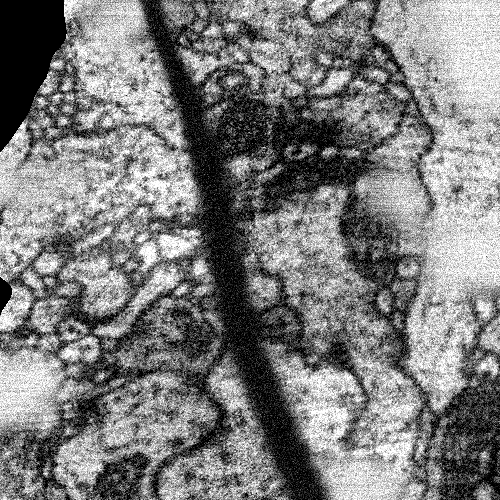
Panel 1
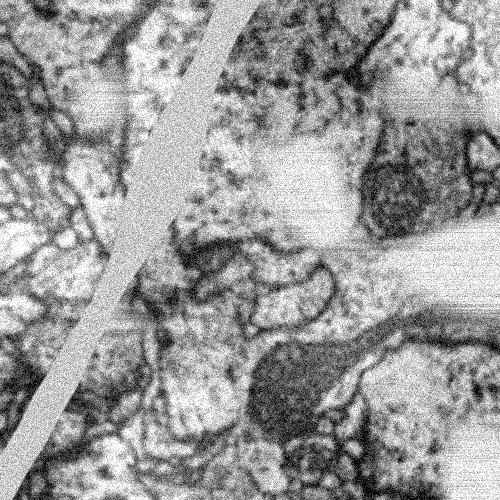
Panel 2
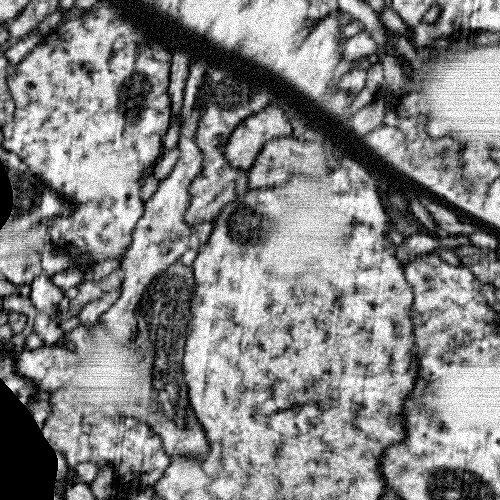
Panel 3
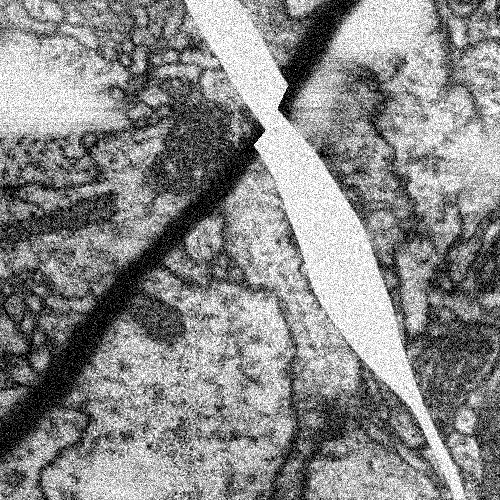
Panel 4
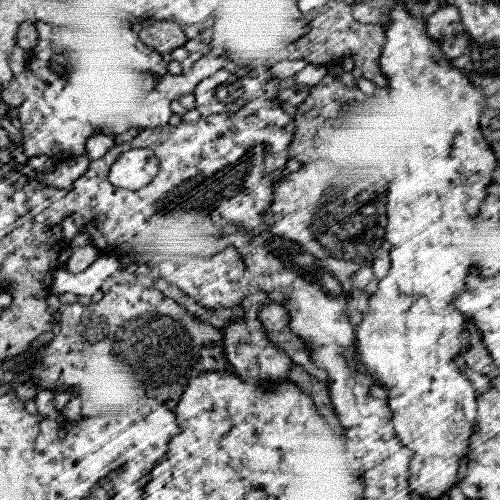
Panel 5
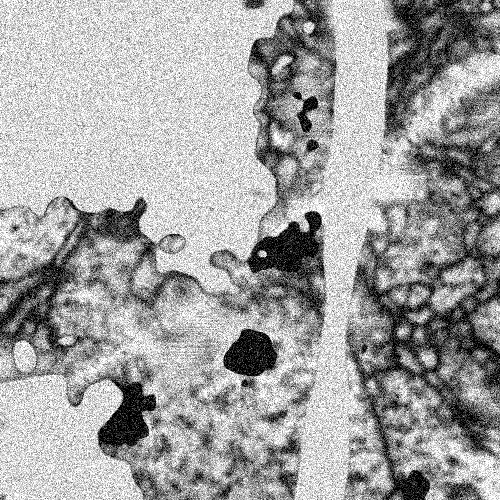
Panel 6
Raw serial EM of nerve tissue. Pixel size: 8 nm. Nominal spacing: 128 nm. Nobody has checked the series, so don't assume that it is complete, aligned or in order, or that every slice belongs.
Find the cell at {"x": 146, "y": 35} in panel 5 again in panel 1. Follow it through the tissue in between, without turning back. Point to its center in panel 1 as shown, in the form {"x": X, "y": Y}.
{"x": 182, "y": 14}

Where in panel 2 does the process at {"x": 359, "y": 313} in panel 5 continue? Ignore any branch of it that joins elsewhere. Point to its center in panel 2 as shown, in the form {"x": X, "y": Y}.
{"x": 79, "y": 223}

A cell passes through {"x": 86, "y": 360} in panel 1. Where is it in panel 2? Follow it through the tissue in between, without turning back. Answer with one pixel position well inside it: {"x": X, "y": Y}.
{"x": 482, "y": 153}

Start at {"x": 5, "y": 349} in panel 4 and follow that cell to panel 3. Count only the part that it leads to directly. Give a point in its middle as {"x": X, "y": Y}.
{"x": 21, "y": 268}

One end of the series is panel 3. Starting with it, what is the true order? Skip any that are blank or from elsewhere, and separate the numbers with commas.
3, 6, 2, 4, 1, 5

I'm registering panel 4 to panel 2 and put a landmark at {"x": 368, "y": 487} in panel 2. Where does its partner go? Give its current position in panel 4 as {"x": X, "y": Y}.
{"x": 88, "y": 54}

